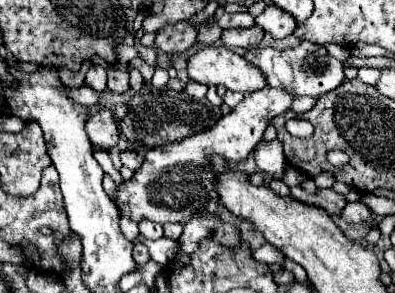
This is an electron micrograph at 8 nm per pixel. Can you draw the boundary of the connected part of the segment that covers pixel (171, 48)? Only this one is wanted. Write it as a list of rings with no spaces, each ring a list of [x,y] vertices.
[[[180,20],[174,24],[164,24],[156,30],[154,46],[166,54],[182,54],[196,44],[198,30],[188,20]]]

